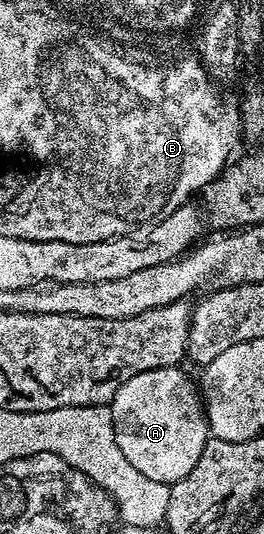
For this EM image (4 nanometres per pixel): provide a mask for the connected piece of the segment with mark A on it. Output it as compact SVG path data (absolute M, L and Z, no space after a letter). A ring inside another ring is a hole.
M178 366L160 367L139 373L119 387L109 404L116 444L119 445L123 457L126 457L143 476L169 486L178 483L195 467L202 456L203 445L209 438L204 400L200 396L196 382L192 382L181 370Z

